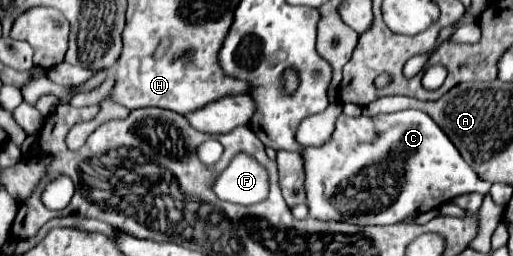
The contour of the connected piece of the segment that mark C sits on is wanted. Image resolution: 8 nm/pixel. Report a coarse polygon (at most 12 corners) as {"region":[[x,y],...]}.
{"region":[[417,109],[307,147],[309,217],[389,225],[489,193]]}

